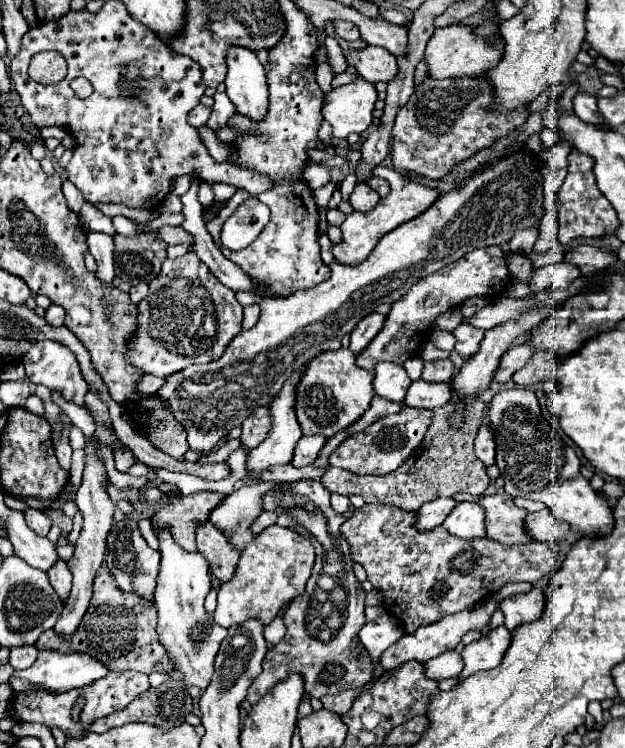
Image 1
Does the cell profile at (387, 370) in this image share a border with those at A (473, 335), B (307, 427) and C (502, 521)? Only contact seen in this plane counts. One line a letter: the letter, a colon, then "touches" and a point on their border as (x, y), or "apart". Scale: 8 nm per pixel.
A: apart
B: touches (372, 383)
C: apart

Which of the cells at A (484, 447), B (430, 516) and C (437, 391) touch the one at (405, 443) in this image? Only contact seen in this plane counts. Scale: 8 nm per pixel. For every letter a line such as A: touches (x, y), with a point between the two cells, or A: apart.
A: apart
B: apart
C: touches (416, 407)

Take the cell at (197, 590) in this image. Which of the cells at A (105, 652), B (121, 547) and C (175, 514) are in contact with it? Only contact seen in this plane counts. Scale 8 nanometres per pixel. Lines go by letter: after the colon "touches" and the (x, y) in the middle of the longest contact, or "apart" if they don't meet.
A: touches (158, 637)
B: touches (157, 576)
C: touches (176, 541)

